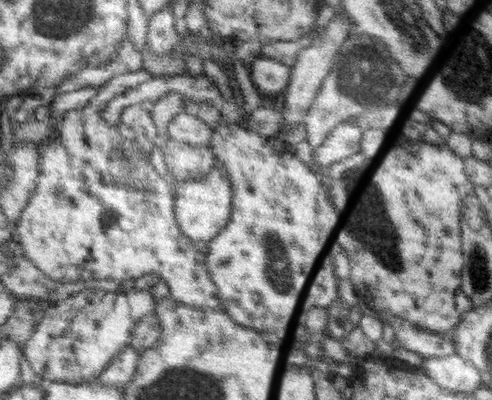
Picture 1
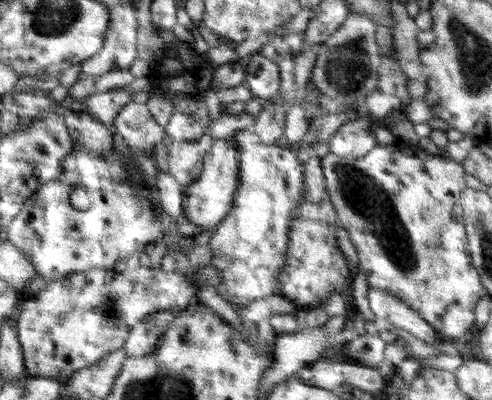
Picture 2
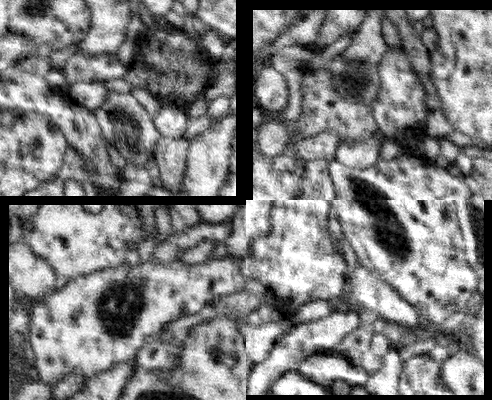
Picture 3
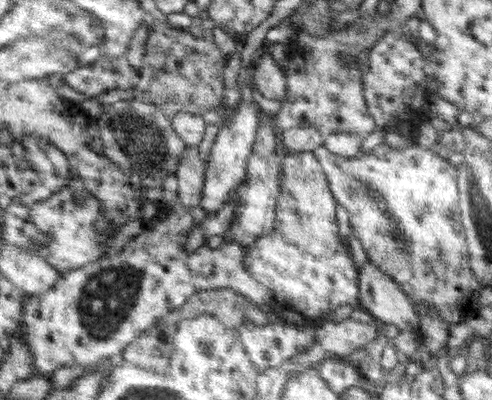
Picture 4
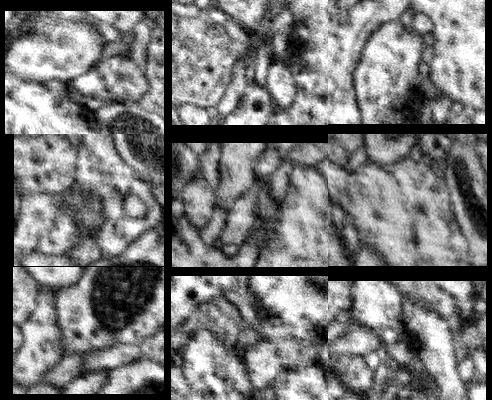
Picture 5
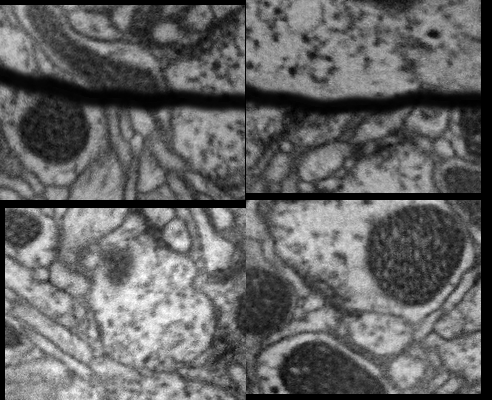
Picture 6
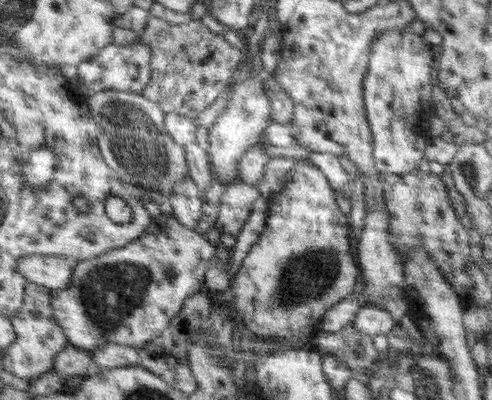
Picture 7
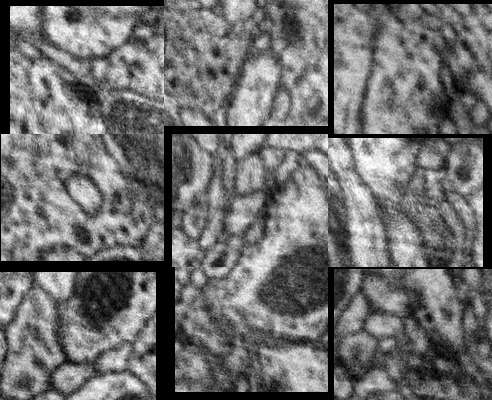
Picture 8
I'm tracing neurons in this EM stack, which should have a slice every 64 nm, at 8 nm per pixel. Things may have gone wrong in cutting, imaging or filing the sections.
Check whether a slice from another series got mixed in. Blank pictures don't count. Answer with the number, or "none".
6

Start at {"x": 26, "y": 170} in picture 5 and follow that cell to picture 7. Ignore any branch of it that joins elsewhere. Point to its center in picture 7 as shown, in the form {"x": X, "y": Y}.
{"x": 39, "y": 167}

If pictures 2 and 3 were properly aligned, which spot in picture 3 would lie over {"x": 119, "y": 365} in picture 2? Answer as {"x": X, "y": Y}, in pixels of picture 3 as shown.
{"x": 131, "y": 374}

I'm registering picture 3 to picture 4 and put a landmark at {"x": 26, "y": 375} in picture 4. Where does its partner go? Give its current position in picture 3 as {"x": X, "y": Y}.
{"x": 41, "y": 377}

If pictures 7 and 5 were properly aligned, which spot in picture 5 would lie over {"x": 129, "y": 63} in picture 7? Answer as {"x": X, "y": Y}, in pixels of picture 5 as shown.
{"x": 132, "y": 73}

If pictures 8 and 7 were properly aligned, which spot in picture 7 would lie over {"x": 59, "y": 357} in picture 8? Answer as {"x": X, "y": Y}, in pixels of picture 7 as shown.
{"x": 72, "y": 340}

